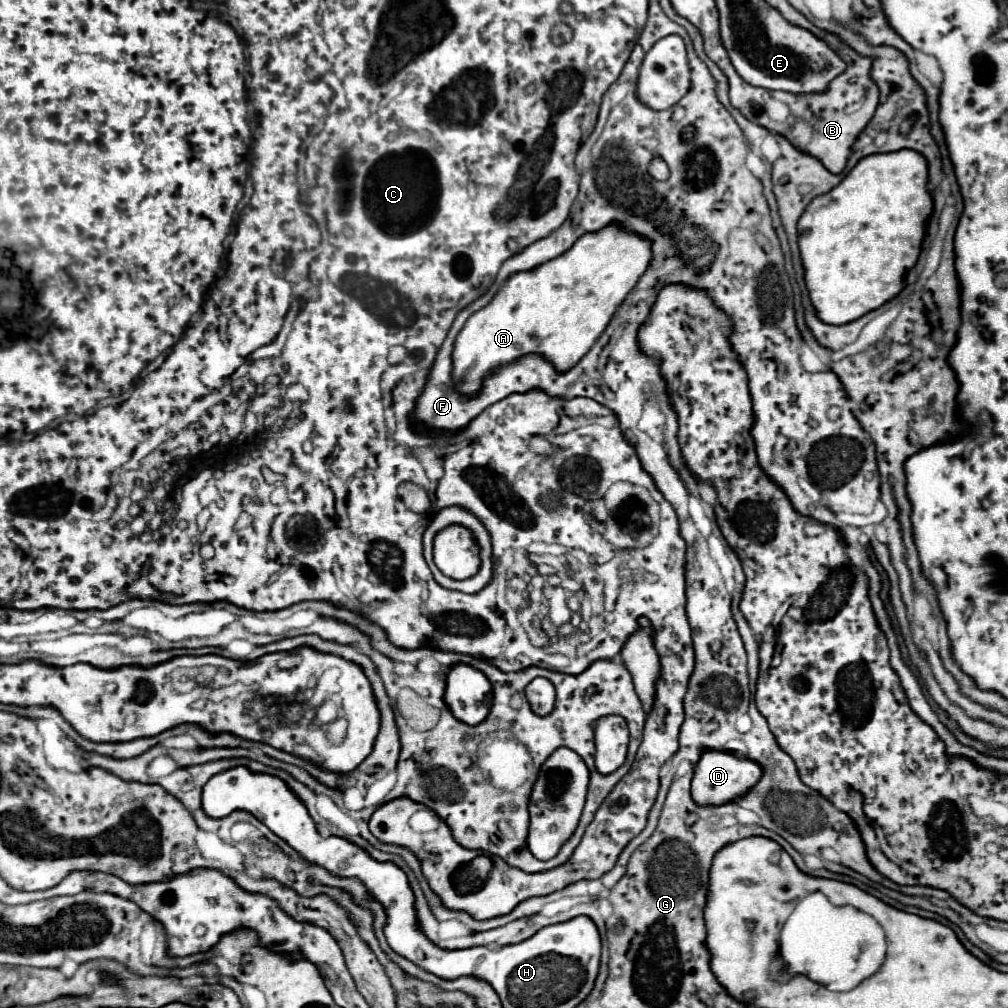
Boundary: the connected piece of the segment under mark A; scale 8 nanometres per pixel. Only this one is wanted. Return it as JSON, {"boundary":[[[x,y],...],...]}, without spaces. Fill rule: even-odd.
{"boundary":[[[610,222],[608,226],[596,232],[588,232],[580,236],[572,244],[572,248],[566,250],[562,256],[556,256],[554,260],[548,260],[532,270],[512,274],[496,292],[492,302],[482,310],[474,312],[466,320],[464,328],[460,330],[454,342],[452,374],[456,388],[462,394],[474,394],[480,390],[482,380],[490,372],[530,352],[538,352],[546,356],[550,362],[554,362],[558,372],[566,372],[592,348],[598,336],[606,330],[608,322],[624,302],[626,294],[646,272],[650,260],[652,260],[652,242],[648,238],[640,236],[634,230],[626,230],[620,222]]]}

